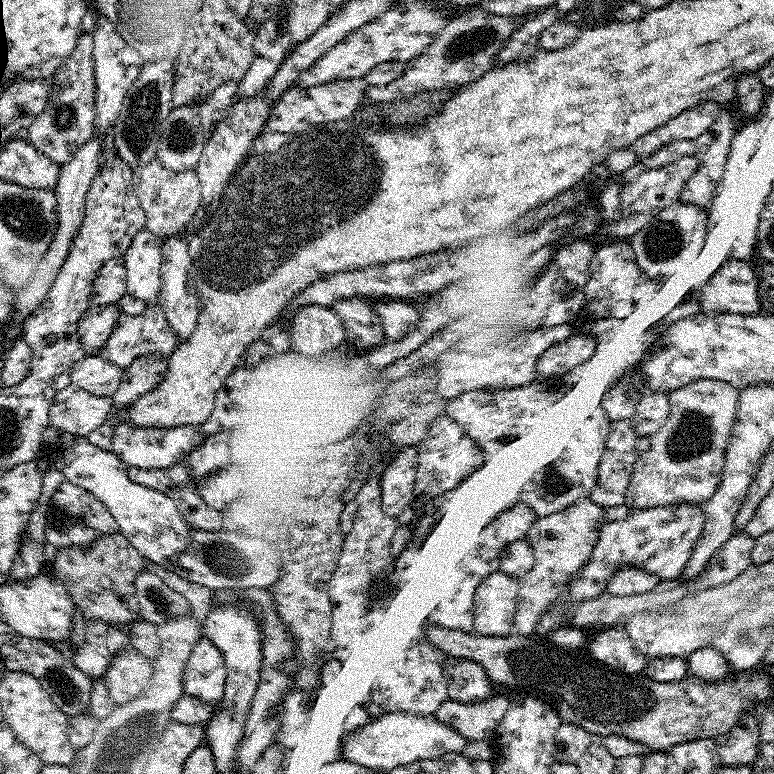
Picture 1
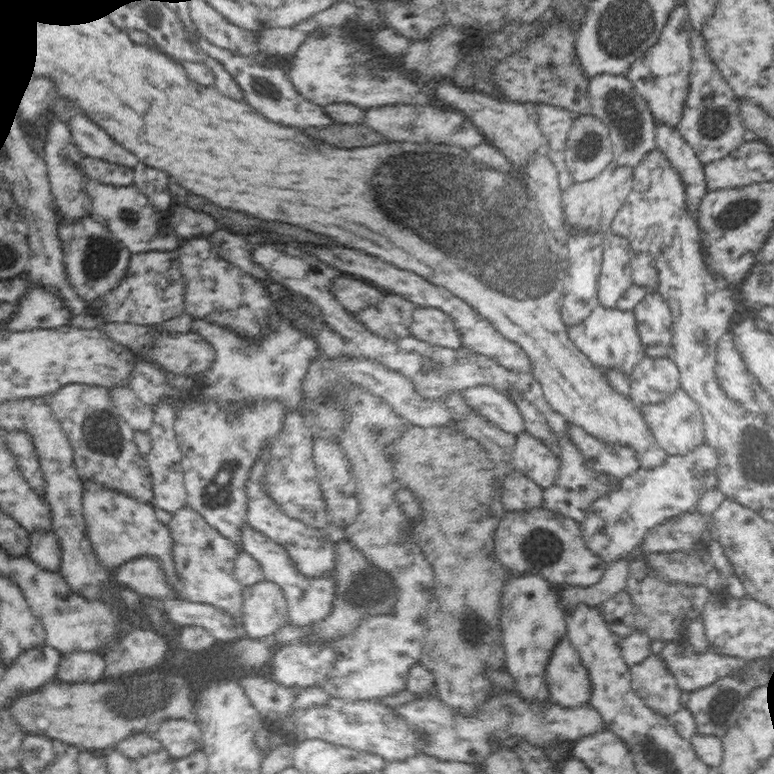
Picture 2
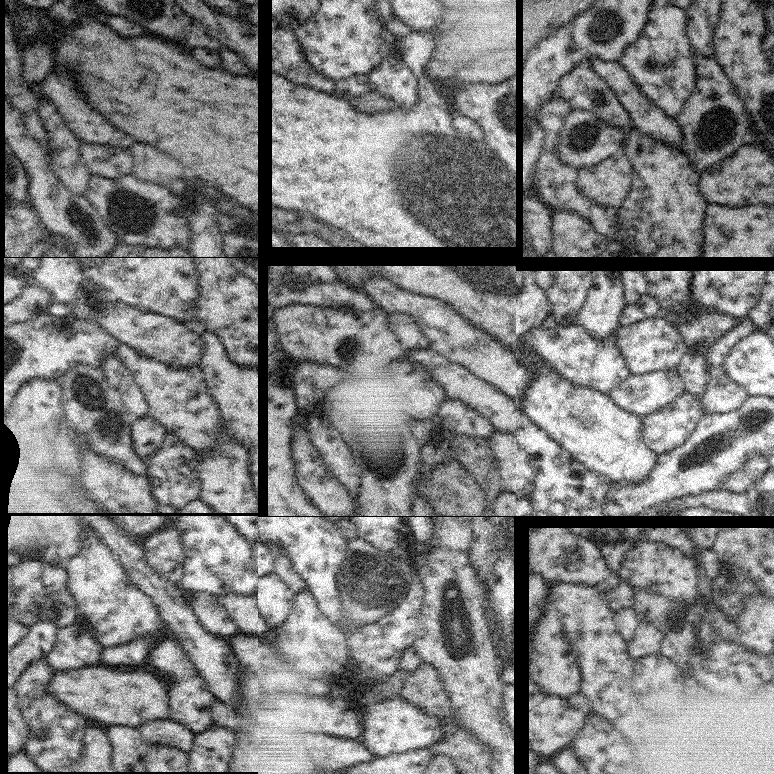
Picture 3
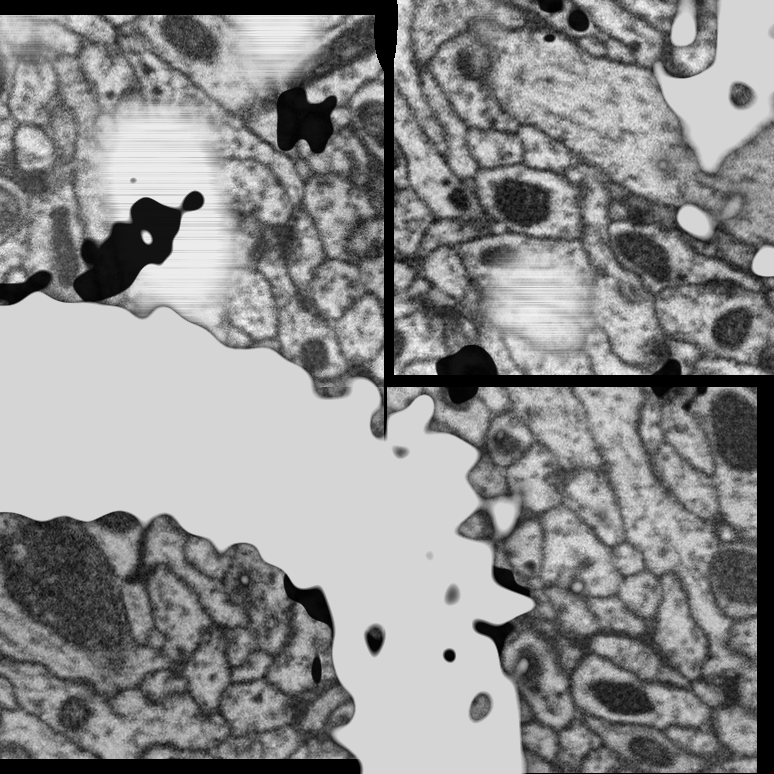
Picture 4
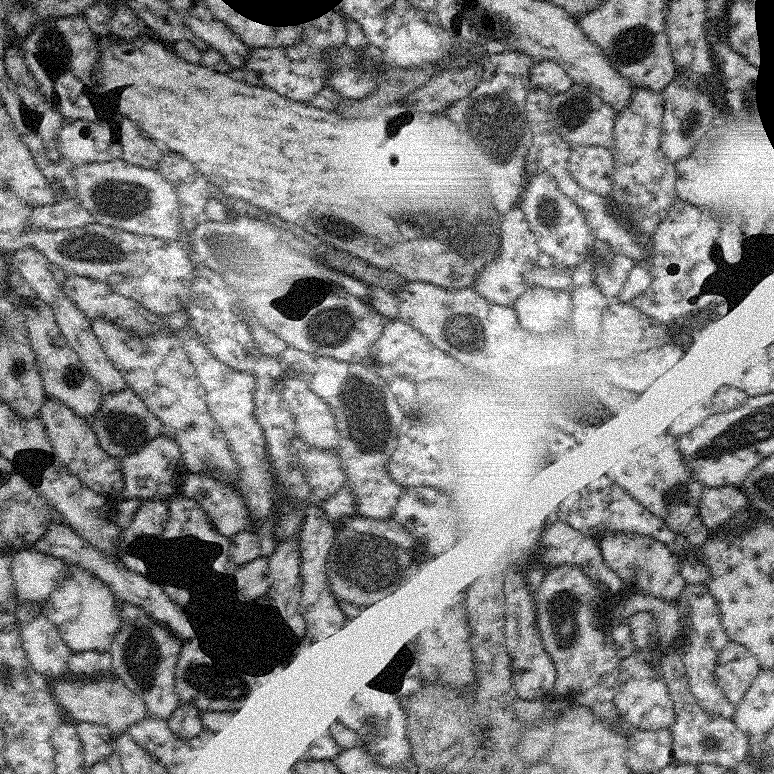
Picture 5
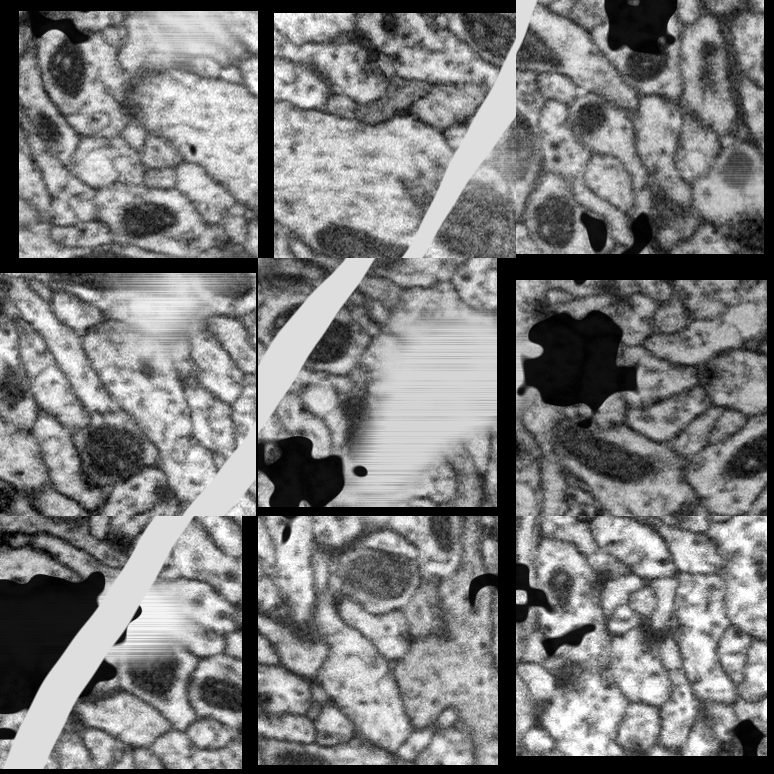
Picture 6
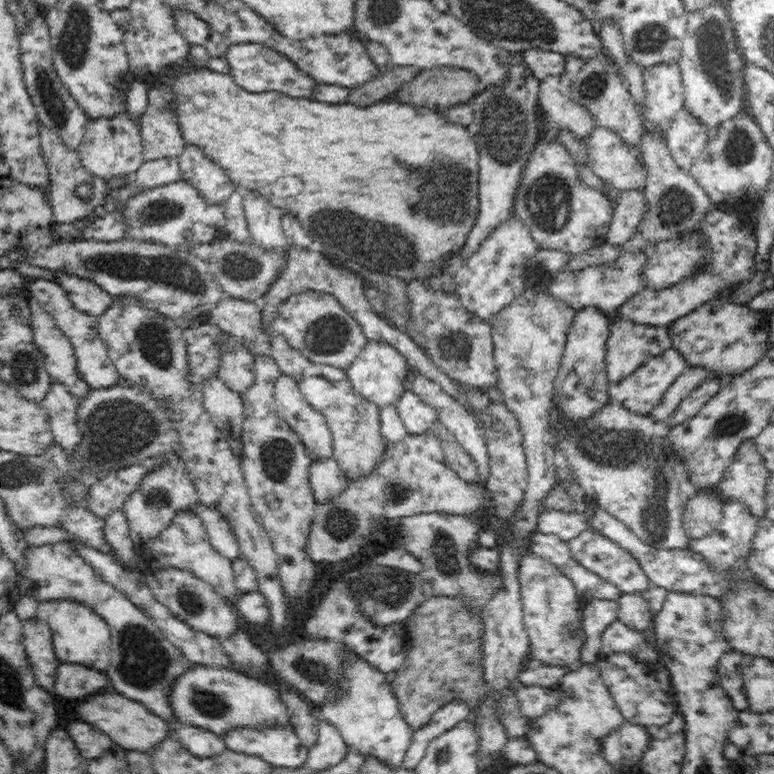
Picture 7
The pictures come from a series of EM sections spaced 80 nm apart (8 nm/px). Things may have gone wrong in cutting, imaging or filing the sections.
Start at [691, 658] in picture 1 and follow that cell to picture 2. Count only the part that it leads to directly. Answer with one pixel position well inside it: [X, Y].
[36, 667]

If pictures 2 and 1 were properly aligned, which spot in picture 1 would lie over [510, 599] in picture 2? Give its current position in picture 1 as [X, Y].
[263, 607]

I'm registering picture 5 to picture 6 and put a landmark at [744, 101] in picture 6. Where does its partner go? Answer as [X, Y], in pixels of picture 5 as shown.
[729, 81]

